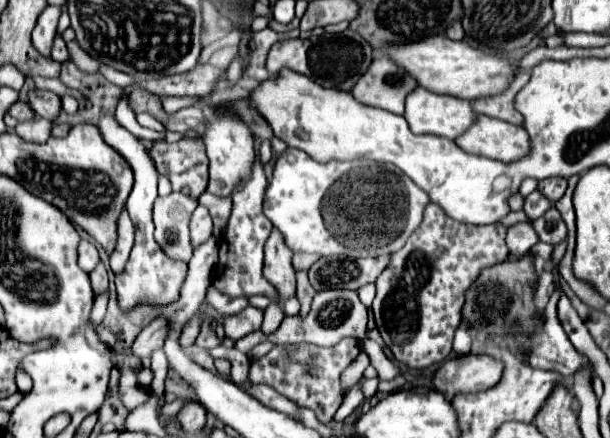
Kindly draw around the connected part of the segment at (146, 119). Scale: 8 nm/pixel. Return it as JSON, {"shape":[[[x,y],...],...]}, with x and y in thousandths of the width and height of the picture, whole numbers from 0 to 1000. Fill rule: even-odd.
{"shape":[[[228,260],[225,265],[225,279],[231,283],[231,288],[238,288],[238,292],[248,292],[248,297],[254,297],[254,301],[270,301],[274,292],[270,292],[270,283],[264,283],[257,269],[251,269],[248,260]]]}

